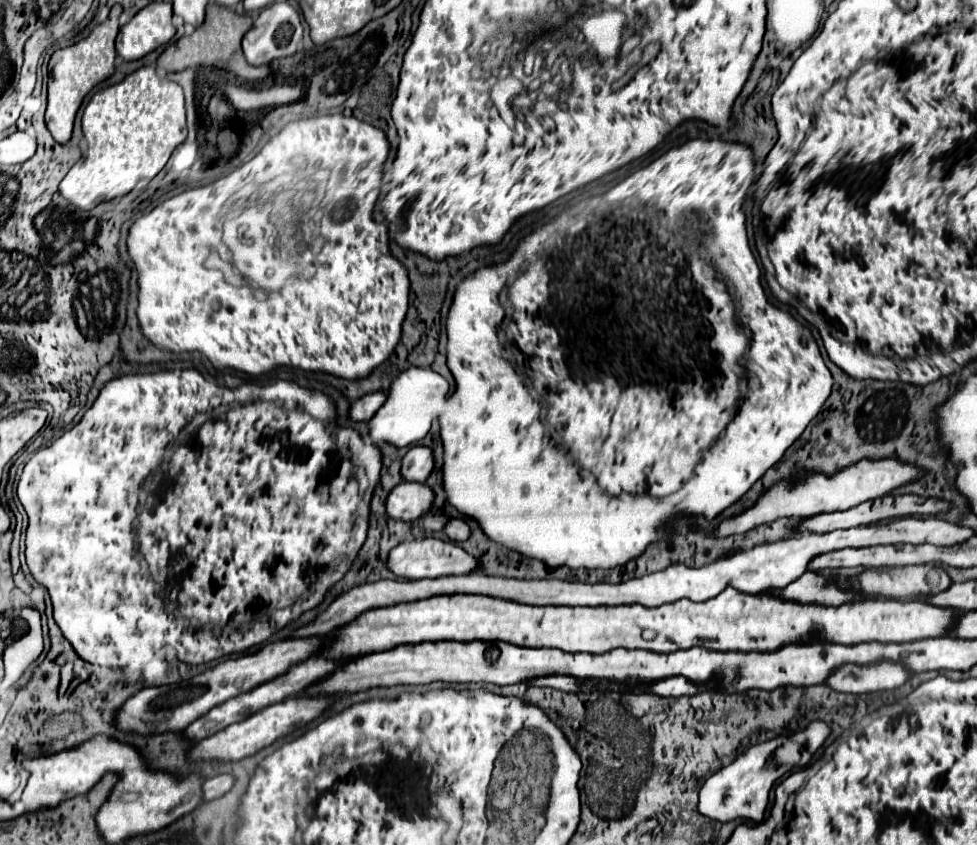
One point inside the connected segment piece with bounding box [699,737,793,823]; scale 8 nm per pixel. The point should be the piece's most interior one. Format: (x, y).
(741, 790)

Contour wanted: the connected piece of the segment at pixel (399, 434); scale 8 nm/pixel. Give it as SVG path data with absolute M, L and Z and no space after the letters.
M409 367L401 375L397 375L387 391L387 401L379 407L373 419L367 421L369 435L375 443L389 443L393 447L407 447L411 443L421 441L429 429L433 419L437 417L437 409L449 391L449 383L435 373L433 369Z

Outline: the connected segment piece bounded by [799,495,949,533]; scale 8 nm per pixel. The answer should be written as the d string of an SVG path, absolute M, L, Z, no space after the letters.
M885 495L885 497L877 497L873 501L865 501L849 511L837 511L837 513L821 513L815 515L807 521L803 521L799 525L799 533L829 533L835 529L851 529L851 527L861 527L861 525L871 525L883 519L893 519L893 517L905 517L905 515L933 515L939 511L947 511L949 503L945 501L937 501L937 499L925 499L919 495Z

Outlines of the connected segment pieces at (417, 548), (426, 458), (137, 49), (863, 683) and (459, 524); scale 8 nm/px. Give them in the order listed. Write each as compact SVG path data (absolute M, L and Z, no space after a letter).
M423 537L423 539L405 539L405 543L393 547L393 551L389 551L387 557L387 569L403 579L427 579L427 577L435 579L443 575L467 575L477 569L477 559L463 551L459 545L433 537Z
M411 447L401 461L401 477L405 481L425 481L433 469L433 453L429 447Z
M151 1L117 35L117 53L125 61L135 61L175 37L171 23L171 3Z
M883 661L871 667L841 667L829 679L829 687L841 693L873 693L873 691L887 691L903 685L909 679L909 671L899 663Z
M449 519L443 527L443 533L451 539L451 541L465 541L469 537L469 527L465 521L461 519Z

